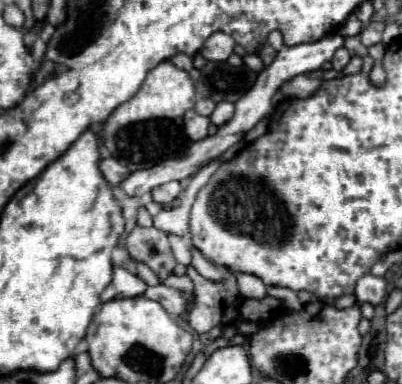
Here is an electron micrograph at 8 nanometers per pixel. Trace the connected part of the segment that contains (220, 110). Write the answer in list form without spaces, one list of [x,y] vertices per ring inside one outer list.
[[[222,101],[222,103],[216,105],[214,113],[210,115],[210,121],[220,127],[220,125],[224,125],[228,119],[232,119],[232,115],[234,115],[234,105],[232,105],[230,101]]]

